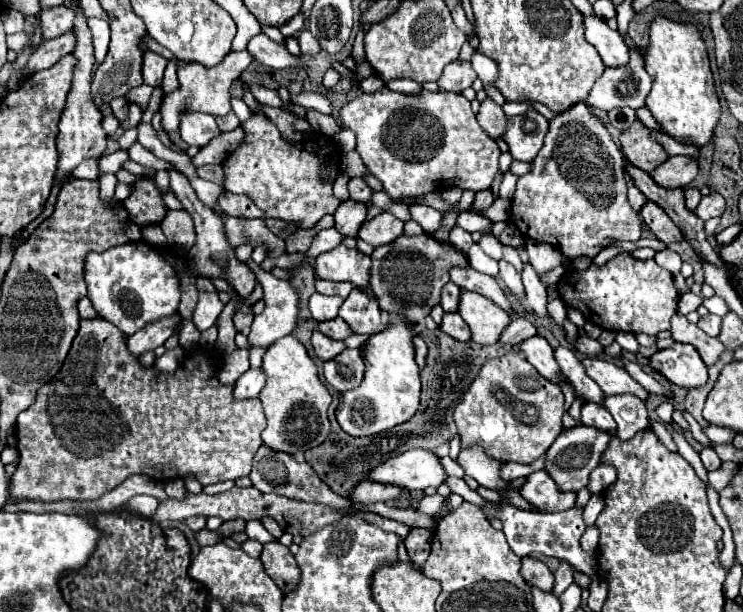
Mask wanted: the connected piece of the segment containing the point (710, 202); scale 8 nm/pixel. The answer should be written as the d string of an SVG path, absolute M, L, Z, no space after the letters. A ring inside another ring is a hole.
M711 191L709 195L703 195L701 203L695 209L695 215L701 217L703 221L711 219L711 217L721 217L725 211L725 199L719 191Z

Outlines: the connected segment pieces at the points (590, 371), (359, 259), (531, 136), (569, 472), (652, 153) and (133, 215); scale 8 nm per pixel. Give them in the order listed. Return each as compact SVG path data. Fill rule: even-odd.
M585 357L581 359L585 373L601 387L603 393L607 395L621 395L621 393L629 393L629 395L637 395L643 401L647 399L647 391L619 365L615 365L613 361L607 359L599 359L599 357Z
M337 245L315 257L315 277L329 281L351 281L355 287L369 291L371 259L357 249Z
M529 109L527 113L517 117L509 117L503 141L509 145L509 153L513 155L513 159L531 161L543 145L547 125L547 119L535 109Z
M575 425L571 429L563 429L557 441L545 453L545 471L551 475L551 479L557 483L561 491L579 491L587 487L589 473L599 465L601 453L605 451L607 443L609 443L609 433L593 427Z
M635 121L627 131L621 133L621 151L631 165L647 173L651 173L669 157L665 149L649 137L649 129L641 121Z
M141 177L131 183L131 195L123 201L123 207L129 213L129 219L139 227L161 223L167 213L167 207L161 199L161 191L153 181Z

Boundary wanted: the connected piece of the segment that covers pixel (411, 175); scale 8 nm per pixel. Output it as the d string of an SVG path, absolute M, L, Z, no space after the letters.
M381 89L373 95L361 93L339 111L339 119L345 129L351 129L357 135L357 153L361 155L363 165L383 183L383 191L391 199L405 195L425 195L431 191L441 191L447 185L483 191L491 187L499 171L501 151L497 143L481 129L469 101L461 93L431 93L425 89L417 95L403 95L389 89Z

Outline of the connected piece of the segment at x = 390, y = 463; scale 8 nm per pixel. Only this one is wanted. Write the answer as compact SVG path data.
M411 449L403 455L379 463L365 473L369 481L385 485L397 485L407 491L425 491L427 487L439 487L445 481L445 471L439 459L425 449Z

